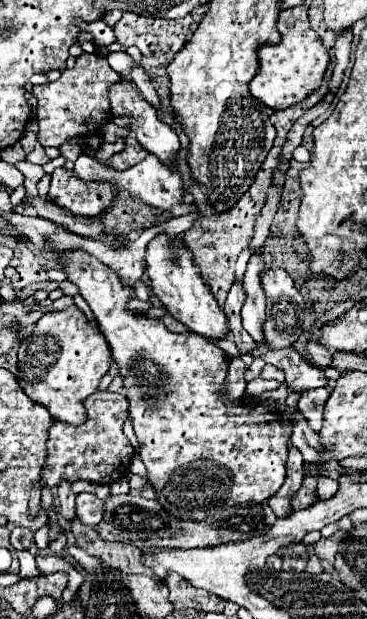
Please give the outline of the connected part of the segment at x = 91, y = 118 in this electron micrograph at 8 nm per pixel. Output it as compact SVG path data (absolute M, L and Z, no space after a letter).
M83 54L75 66L65 70L57 84L51 84L49 92L41 92L41 86L33 86L37 98L37 122L39 122L39 144L61 146L67 138L85 136L109 122L109 88L119 80L119 74L111 70L107 58L97 54Z

